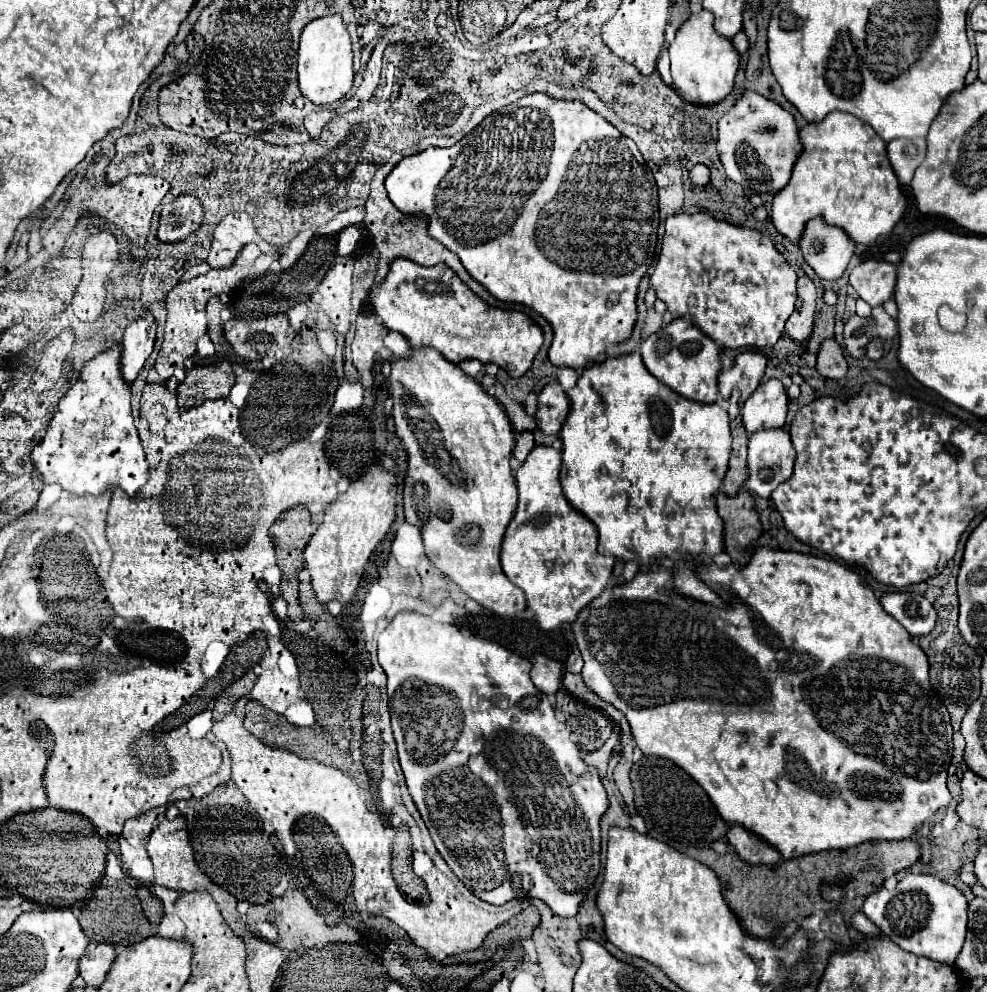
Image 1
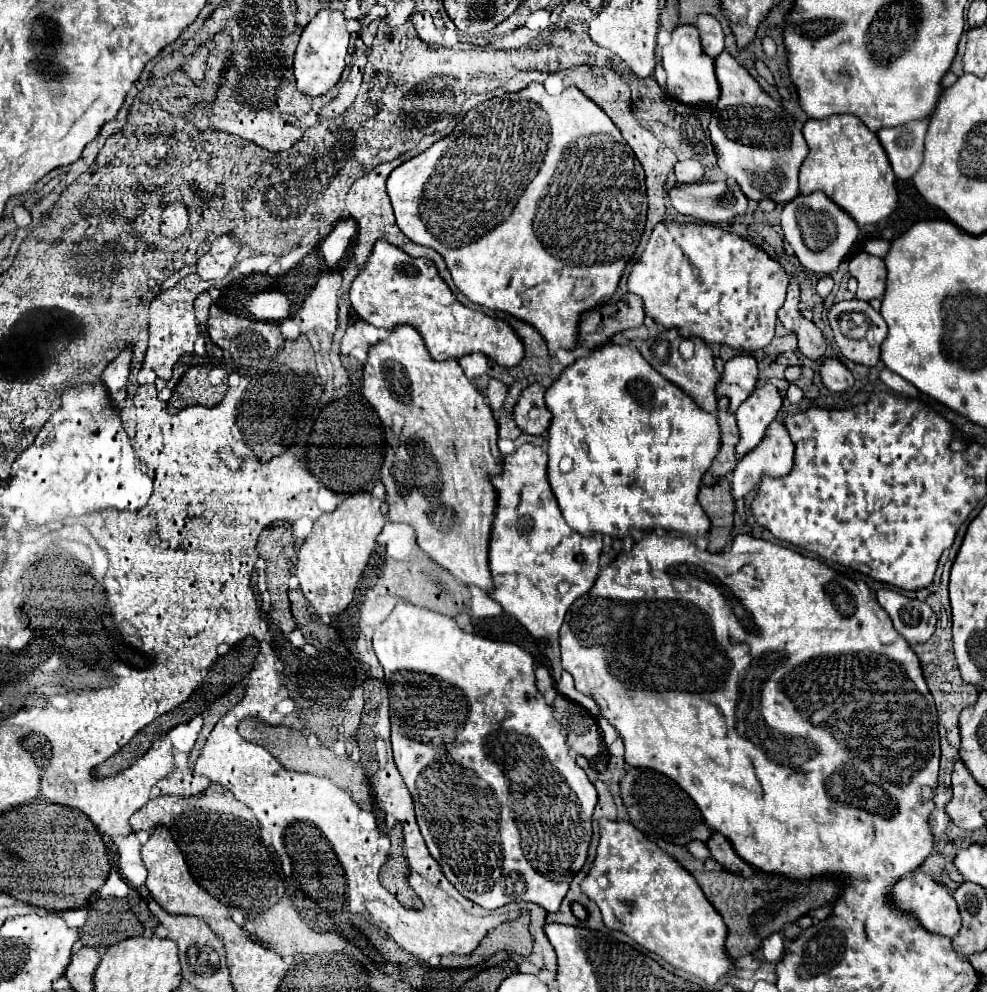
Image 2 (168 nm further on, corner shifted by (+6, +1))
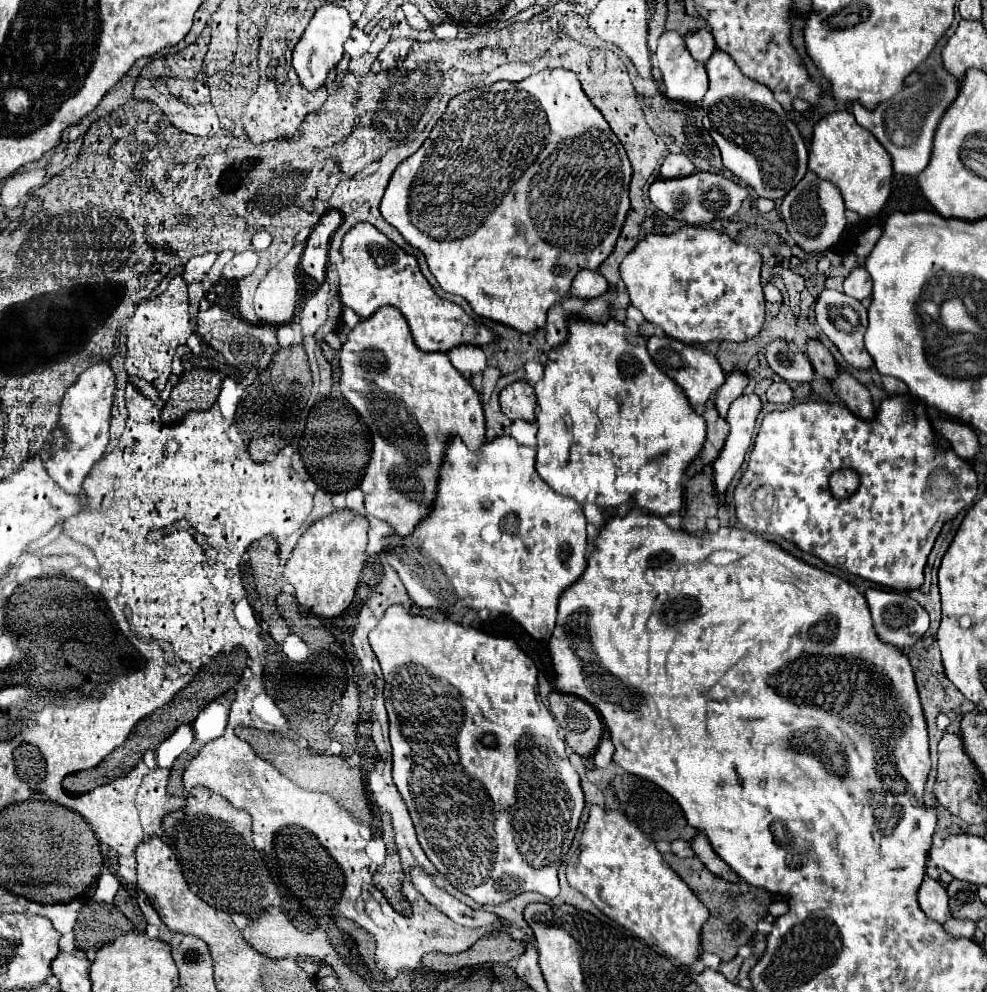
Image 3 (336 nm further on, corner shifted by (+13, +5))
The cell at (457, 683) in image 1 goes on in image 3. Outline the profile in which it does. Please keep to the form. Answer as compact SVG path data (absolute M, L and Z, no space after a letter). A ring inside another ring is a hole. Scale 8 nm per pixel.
M393 605L385 611L379 625L369 633L369 643L381 663L385 677L385 707L389 713L389 737L393 747L393 781L411 813L411 819L417 829L417 839L429 861L437 867L437 871L443 877L451 881L455 889L469 895L479 905L499 905L503 901L517 897L523 891L537 891L549 899L555 899L559 895L557 869L571 847L585 799L579 785L579 775L569 763L567 745L559 737L555 717L549 713L549 709L537 693L535 663L519 649L519 645L513 639L493 637L473 627L467 629L451 619L431 621L423 615L409 615L403 605Z

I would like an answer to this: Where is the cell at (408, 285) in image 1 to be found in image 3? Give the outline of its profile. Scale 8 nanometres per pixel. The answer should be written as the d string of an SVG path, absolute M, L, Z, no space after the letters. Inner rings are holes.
M371 223L353 225L339 249L343 263L335 265L339 273L339 297L345 307L351 307L361 319L367 319L383 305L397 307L407 319L413 339L421 351L449 351L457 345L487 345L495 341L493 331L475 323L457 303L441 299L427 279L421 275L417 259L405 253L399 245L387 239Z

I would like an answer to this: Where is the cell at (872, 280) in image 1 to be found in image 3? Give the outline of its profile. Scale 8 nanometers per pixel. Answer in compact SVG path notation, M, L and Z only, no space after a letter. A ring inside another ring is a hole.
M863 267L853 269L843 281L843 291L857 301L863 301L865 297L871 297L871 289L873 287L871 287L871 281L869 281L869 273L865 273Z

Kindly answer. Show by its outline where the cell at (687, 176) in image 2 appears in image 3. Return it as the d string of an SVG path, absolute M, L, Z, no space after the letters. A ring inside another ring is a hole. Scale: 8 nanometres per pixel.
M667 155L661 169L663 179L675 179L675 177L687 177L689 173L695 173L695 165L687 155Z

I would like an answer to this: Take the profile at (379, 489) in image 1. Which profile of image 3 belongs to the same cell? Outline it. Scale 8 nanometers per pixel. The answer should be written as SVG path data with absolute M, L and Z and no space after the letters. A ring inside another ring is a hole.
M345 509L315 521L301 535L283 571L285 579L295 587L299 605L322 617L337 617L345 612L345 607L349 607L355 597L366 562L367 529L367 519Z

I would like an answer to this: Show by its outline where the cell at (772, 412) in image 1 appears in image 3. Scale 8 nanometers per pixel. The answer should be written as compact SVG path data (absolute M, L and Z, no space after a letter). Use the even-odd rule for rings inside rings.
M743 393L733 401L727 423L731 427L721 455L713 463L713 485L717 495L723 495L733 479L733 475L741 469L741 463L745 459L745 453L751 445L753 431L755 431L755 419L761 411L761 401L755 393Z

